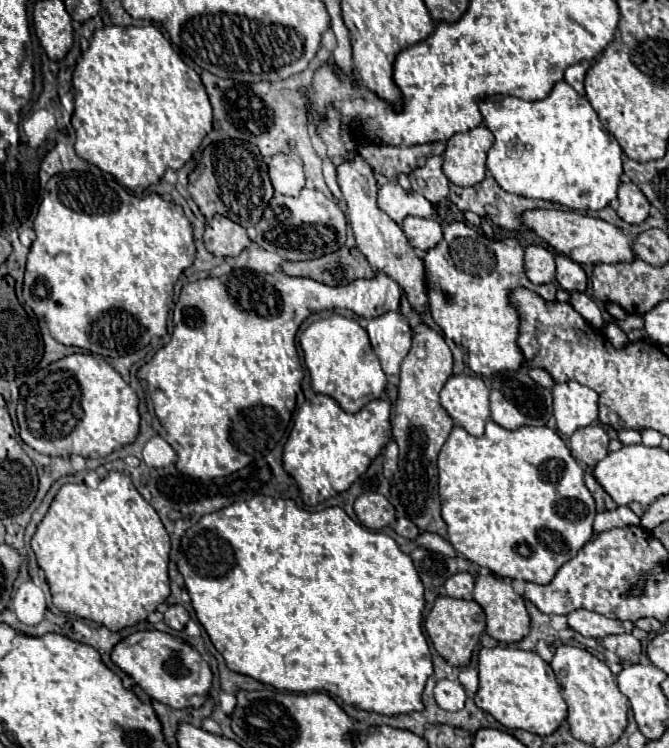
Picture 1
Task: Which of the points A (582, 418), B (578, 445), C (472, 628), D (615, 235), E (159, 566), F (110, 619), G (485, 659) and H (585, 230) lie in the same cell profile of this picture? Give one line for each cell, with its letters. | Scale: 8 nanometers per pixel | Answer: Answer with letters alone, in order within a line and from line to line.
A
B
C
D H
E F
G

